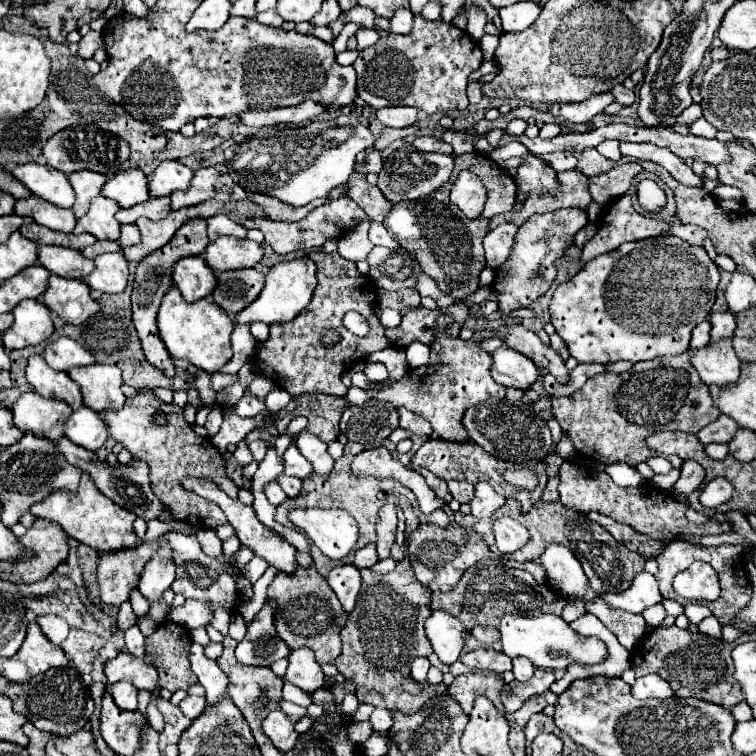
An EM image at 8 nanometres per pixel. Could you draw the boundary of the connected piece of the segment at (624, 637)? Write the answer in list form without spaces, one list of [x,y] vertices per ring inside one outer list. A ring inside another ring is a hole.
[[[599,595],[595,597],[595,601],[587,601],[585,609],[587,613],[593,613],[609,631],[615,631],[615,637],[619,639],[619,643],[629,651],[637,645],[641,637],[639,631],[645,631],[647,627],[643,615],[609,607]]]

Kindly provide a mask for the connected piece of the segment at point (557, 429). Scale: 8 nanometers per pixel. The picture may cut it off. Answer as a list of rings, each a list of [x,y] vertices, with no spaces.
[[[552,418],[550,420],[545,420],[545,424],[549,428],[551,435],[552,435],[552,438],[553,438],[553,445],[552,445],[550,453],[548,454],[548,455],[550,455],[555,451],[555,447],[556,447],[557,443],[560,441],[564,432],[561,429],[561,426],[557,422],[557,420],[554,418]]]

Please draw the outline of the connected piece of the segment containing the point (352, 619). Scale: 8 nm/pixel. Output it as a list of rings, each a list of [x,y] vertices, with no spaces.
[[[407,557],[403,561],[397,563],[395,571],[381,575],[375,573],[371,569],[361,569],[363,575],[363,585],[355,603],[355,609],[349,613],[347,625],[341,631],[341,655],[335,661],[335,667],[339,669],[341,675],[345,675],[345,679],[351,679],[357,685],[357,699],[361,703],[371,703],[375,707],[383,707],[389,711],[401,711],[403,715],[411,715],[417,713],[427,701],[431,701],[431,697],[445,697],[447,689],[435,689],[433,685],[427,685],[421,693],[411,695],[409,691],[405,691],[401,687],[403,681],[413,679],[411,677],[411,661],[419,655],[431,655],[433,647],[425,635],[423,623],[425,619],[431,615],[431,589],[427,589],[425,585],[419,585],[419,581],[415,581],[415,573],[411,569],[411,563],[407,561]]]

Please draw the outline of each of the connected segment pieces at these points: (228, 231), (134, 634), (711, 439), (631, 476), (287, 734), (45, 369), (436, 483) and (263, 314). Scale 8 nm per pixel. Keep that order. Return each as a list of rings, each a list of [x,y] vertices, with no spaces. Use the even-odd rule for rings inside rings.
[[[215,215],[207,221],[207,229],[209,229],[209,241],[215,241],[221,235],[233,235],[233,237],[247,237],[247,229],[239,227],[235,221],[231,221],[229,217],[223,215]]]
[[[133,625],[125,631],[125,645],[127,645],[127,651],[135,657],[143,657],[145,655],[145,637],[141,635],[139,627]]]
[[[719,415],[719,419],[713,421],[711,425],[707,425],[703,431],[699,431],[697,437],[703,445],[707,445],[707,443],[729,443],[737,429],[739,429],[739,425],[731,417]]]
[[[613,463],[613,465],[607,465],[605,467],[607,475],[621,487],[627,487],[627,485],[641,485],[643,477],[639,475],[637,469],[629,467],[629,465],[623,465],[623,463]]]
[[[271,711],[267,719],[263,719],[263,733],[273,741],[273,745],[281,753],[291,751],[299,739],[299,733],[293,729],[287,715],[281,711]]]
[[[41,355],[29,357],[25,377],[29,385],[43,397],[61,399],[69,403],[71,409],[79,409],[83,405],[79,385],[75,385],[67,373],[53,371],[49,365],[45,365],[45,359]]]
[[[419,469],[419,473],[421,473],[423,477],[425,477],[425,481],[427,481],[427,485],[429,485],[429,489],[431,489],[431,491],[433,491],[433,493],[435,493],[435,495],[437,495],[439,499],[443,499],[443,501],[447,499],[445,503],[449,503],[449,501],[451,501],[451,493],[449,493],[447,497],[445,497],[445,491],[443,491],[443,489],[447,487],[447,483],[445,483],[443,479],[439,479],[439,477],[435,477],[435,475],[433,475],[431,471],[427,471],[427,469]]]
[[[301,257],[301,259],[293,259],[293,261],[283,261],[277,263],[269,269],[269,273],[265,275],[265,287],[263,293],[259,293],[259,297],[247,307],[243,309],[237,317],[235,323],[253,323],[253,321],[263,321],[263,323],[285,323],[291,321],[295,315],[299,315],[307,303],[311,301],[313,289],[317,285],[317,277],[315,277],[315,263],[309,257]]]

